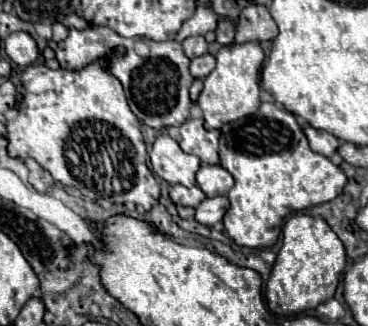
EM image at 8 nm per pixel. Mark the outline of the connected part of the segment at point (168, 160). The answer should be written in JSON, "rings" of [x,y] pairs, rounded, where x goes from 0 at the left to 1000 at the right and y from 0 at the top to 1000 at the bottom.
{"rings":[[[438,408],[405,469],[416,531],[448,549],[454,561],[476,567],[492,561],[503,574],[530,567],[530,537],[541,525],[541,482],[524,482],[503,469],[476,426],[465,426],[454,408]]]}

